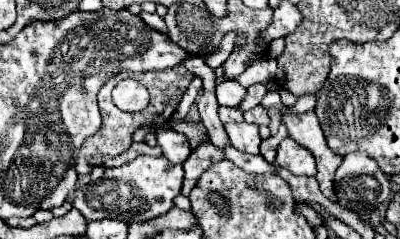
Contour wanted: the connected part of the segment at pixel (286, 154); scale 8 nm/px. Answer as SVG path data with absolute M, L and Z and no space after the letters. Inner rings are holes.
M284 138L278 146L276 164L280 168L290 170L296 176L314 176L316 174L316 162L312 152L296 144L292 138Z

